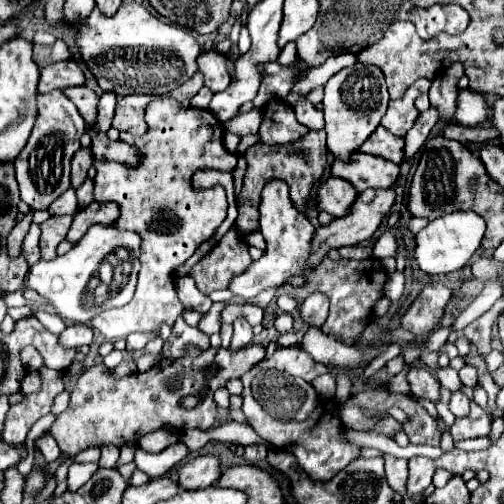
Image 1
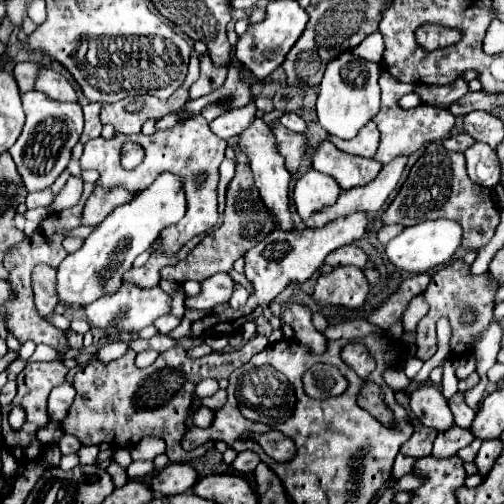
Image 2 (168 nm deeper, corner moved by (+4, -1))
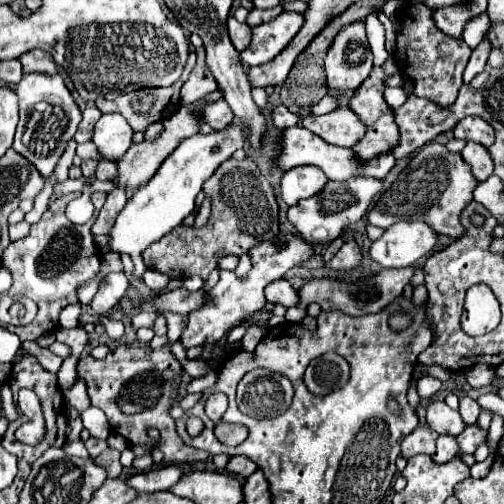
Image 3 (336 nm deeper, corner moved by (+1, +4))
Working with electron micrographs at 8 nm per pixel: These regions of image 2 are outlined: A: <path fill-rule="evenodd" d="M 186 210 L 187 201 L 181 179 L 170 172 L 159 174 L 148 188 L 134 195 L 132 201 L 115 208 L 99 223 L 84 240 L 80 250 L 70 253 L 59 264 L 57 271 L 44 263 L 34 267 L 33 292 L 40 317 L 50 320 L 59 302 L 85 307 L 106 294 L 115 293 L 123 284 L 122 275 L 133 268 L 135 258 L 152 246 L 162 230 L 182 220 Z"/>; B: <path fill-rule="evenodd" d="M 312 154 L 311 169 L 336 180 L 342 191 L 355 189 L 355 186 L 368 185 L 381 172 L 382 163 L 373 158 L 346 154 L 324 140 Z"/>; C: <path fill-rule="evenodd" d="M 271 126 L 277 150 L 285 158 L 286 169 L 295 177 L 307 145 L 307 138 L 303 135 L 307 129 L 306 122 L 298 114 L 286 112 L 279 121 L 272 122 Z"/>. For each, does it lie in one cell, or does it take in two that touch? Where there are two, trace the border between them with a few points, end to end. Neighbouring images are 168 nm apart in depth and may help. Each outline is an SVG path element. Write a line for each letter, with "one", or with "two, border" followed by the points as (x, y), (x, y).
A: two, border (57, 271), (55, 289), (59, 301)
B: one
C: two, border (278, 121), (289, 129), (302, 133)

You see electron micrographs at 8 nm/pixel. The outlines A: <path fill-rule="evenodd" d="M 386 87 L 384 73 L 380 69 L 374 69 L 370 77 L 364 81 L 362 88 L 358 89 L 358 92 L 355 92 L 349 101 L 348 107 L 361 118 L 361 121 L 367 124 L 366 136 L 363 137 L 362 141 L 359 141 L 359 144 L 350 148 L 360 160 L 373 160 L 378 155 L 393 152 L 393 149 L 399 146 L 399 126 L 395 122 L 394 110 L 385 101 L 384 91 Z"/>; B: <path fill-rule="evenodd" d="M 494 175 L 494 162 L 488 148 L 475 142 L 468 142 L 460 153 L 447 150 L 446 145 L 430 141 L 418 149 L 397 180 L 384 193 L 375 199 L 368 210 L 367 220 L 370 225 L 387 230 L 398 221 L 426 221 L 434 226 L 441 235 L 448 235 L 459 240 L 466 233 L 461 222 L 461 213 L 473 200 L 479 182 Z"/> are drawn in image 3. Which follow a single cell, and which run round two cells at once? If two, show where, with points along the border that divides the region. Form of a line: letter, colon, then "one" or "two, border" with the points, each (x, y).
A: one
B: two, border (461, 154), (460, 156), (470, 167), (471, 174), (480, 181)

